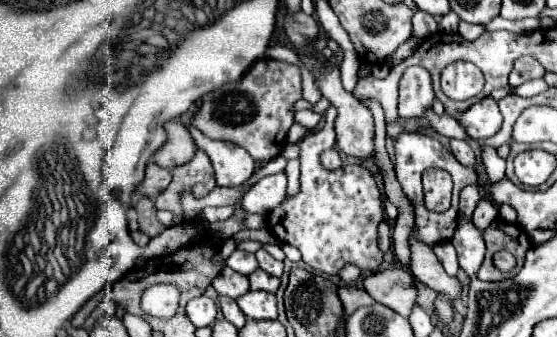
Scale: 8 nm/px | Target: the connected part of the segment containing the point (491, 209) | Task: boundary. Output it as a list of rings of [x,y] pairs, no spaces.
[[[481,198],[481,200],[477,202],[477,206],[475,206],[475,212],[473,212],[473,220],[475,220],[477,228],[479,228],[479,230],[485,230],[485,228],[497,218],[497,210],[499,210],[499,208],[497,208],[491,200]]]

